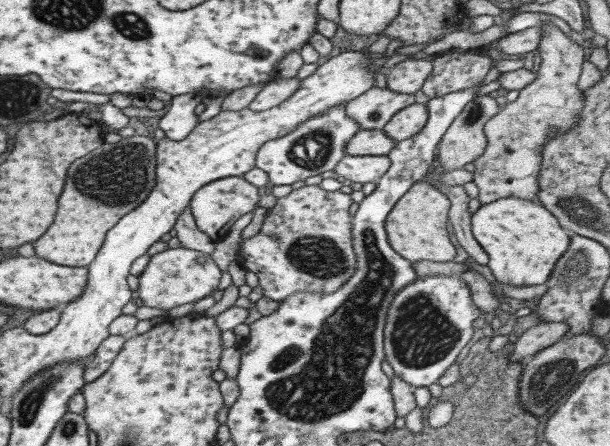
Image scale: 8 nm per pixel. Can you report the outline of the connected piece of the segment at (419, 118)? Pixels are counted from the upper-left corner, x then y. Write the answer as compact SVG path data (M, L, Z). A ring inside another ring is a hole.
M414 102L394 114L381 129L388 138L397 143L413 137L424 126L426 119L425 105Z

